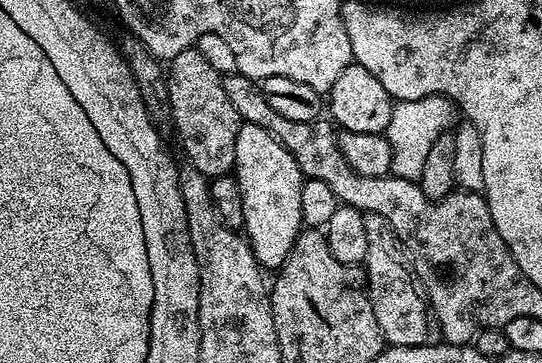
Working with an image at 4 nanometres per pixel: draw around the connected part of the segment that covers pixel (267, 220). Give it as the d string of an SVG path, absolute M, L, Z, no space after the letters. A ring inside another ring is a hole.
M241 122L234 157L234 174L242 189L243 234L261 268L279 269L302 230L304 175L291 153L266 129L253 123Z

